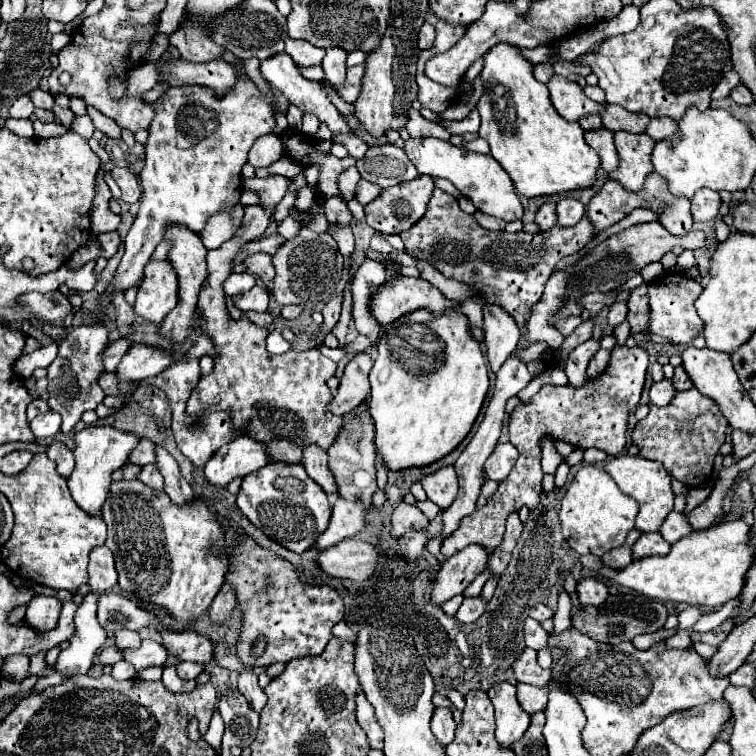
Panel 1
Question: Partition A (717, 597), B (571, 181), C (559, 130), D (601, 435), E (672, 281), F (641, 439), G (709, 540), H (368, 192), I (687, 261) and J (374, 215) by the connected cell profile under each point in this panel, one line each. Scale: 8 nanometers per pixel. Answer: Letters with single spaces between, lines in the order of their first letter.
A G
B C
D
E
F
H
I
J

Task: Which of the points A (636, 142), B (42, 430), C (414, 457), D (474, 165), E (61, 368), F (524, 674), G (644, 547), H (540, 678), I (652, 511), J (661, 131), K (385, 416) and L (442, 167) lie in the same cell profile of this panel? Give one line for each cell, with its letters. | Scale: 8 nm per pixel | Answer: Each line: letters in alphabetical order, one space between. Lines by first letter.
A
B
C K
D L
E
F H
G
I
J

